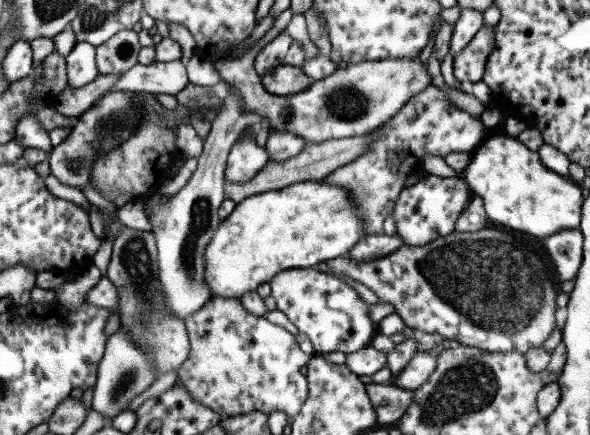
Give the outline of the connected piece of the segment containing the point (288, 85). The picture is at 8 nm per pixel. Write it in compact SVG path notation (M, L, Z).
M286 64L274 66L259 75L260 83L266 92L278 96L288 96L308 88L314 79L308 77L300 67Z

